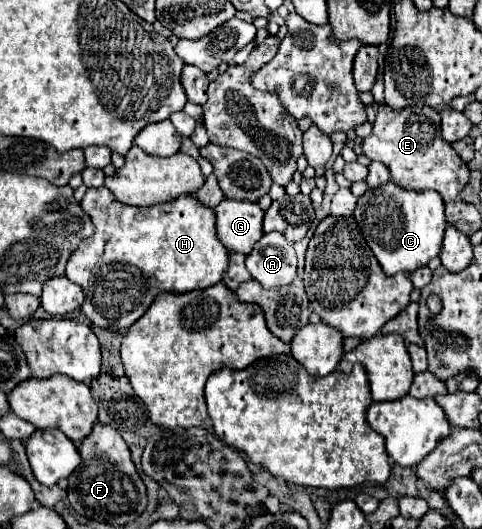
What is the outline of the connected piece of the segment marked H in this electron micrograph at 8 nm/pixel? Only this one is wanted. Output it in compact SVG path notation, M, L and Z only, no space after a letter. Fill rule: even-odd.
M107 187L87 189L81 207L91 215L95 223L95 235L83 239L69 257L67 279L81 285L85 291L85 303L81 311L89 321L101 329L127 331L153 303L159 293L175 291L185 293L193 289L211 287L221 281L223 273L229 267L229 251L217 237L215 213L211 207L205 207L195 195L187 193L173 203L153 205L153 207L129 207L119 203Z

